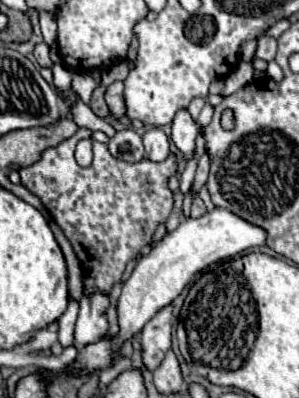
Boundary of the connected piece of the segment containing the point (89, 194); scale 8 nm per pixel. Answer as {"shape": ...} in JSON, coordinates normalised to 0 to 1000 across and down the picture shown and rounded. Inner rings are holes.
{"shape":[[[264,322],[237,347],[224,347],[197,367],[151,377],[130,407],[64,427],[64,437],[70,437],[70,462],[144,508],[144,518],[164,528],[164,538],[184,548],[184,558],[237,608],[284,678],[284,734],[298,739],[311,729],[331,729],[365,739],[378,714],[391,714],[411,698],[425,663],[445,648],[458,648],[458,638],[485,613],[498,613],[525,568],[565,548],[579,523],[579,487],[559,472],[559,447],[585,437],[592,417],[585,417],[585,392],[565,392],[532,412],[492,397],[458,412],[431,412],[398,397],[378,397],[351,362],[311,352],[311,407],[298,422],[271,422],[251,407],[244,382],[258,357],[278,347],[304,347],[304,327]]]}

